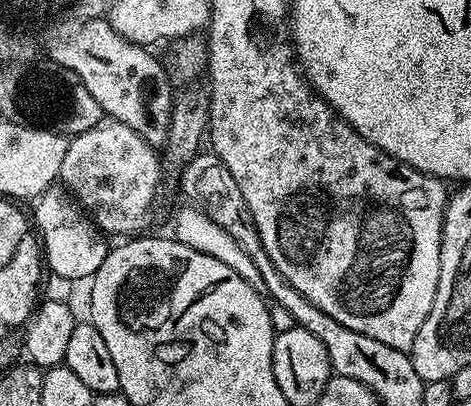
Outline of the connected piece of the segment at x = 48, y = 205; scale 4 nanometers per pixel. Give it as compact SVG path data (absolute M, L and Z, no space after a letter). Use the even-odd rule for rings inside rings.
M48 189L36 200L37 208L31 211L31 219L43 248L43 259L61 279L88 280L103 265L111 250L110 240L92 218L71 198L68 190Z

